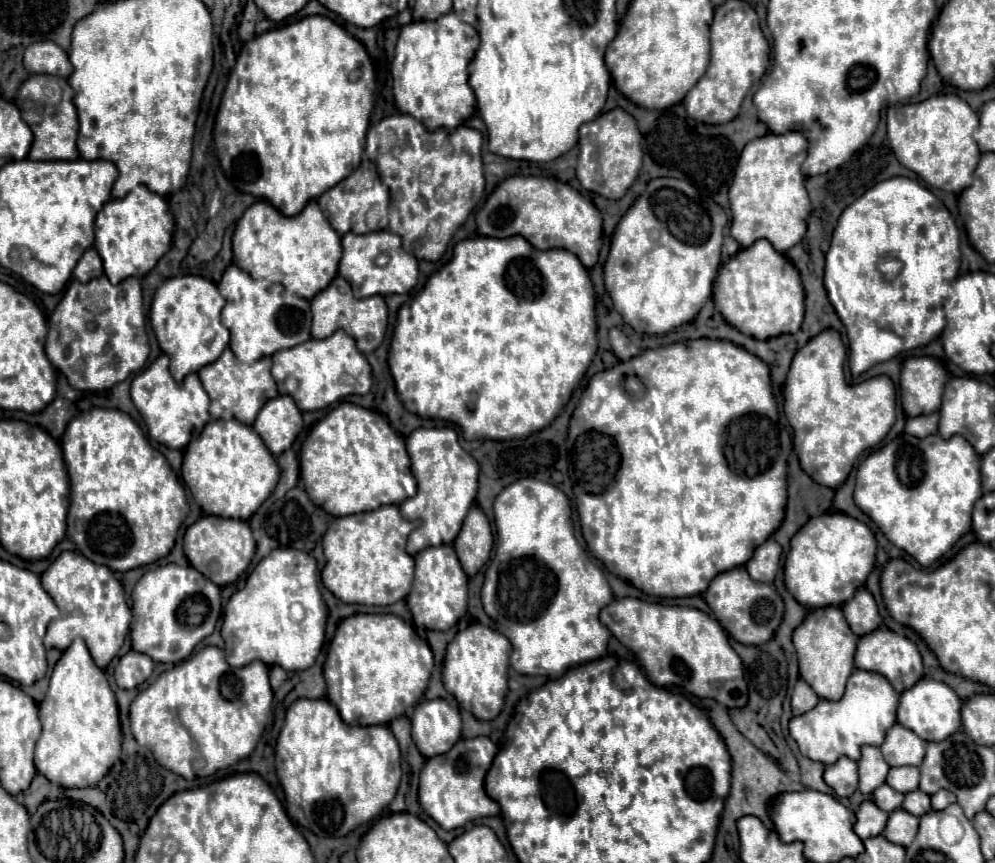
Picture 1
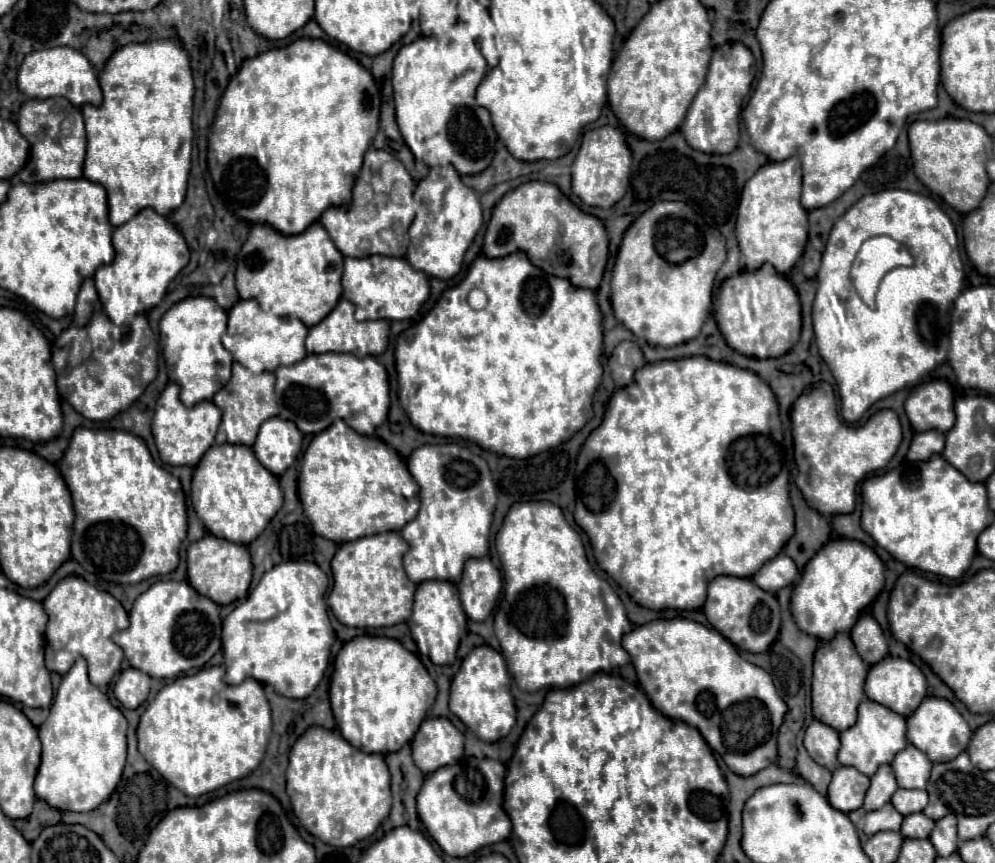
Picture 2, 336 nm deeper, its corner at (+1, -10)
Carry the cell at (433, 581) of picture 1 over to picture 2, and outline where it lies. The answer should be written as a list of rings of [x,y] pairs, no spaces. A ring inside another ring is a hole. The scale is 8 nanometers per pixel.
[[[430,580],[418,584],[412,615],[407,622],[410,635],[417,645],[418,654],[427,656],[434,664],[442,664],[442,666],[454,664],[458,642],[467,630],[467,622],[468,618],[458,598],[458,588],[452,582]]]

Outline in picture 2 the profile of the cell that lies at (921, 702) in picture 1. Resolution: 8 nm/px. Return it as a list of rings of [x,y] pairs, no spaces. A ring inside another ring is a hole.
[[[928,696],[926,702],[922,702],[922,706],[918,706],[918,710],[906,720],[906,724],[908,742],[918,746],[918,750],[922,750],[932,762],[950,762],[950,758],[956,758],[966,750],[972,736],[972,730],[960,712],[948,700],[934,696]]]

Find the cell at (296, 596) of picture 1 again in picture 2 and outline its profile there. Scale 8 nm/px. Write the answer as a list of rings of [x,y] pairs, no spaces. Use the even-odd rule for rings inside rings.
[[[282,562],[268,570],[250,596],[224,618],[222,650],[224,650],[224,682],[240,684],[244,678],[254,678],[270,684],[276,694],[284,698],[308,698],[320,684],[334,642],[334,630],[328,618],[324,594],[328,590],[328,576],[314,562]]]

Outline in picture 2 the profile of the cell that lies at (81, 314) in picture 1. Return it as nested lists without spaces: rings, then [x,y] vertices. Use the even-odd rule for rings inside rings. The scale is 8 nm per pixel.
[[[98,312],[86,328],[72,326],[62,334],[62,338],[66,338],[68,346],[60,348],[56,344],[52,356],[52,364],[58,374],[58,388],[68,404],[88,420],[106,422],[112,420],[116,414],[128,410],[158,374],[156,338],[144,314],[134,316],[128,326],[116,328],[104,312]],[[72,370],[82,370],[84,376],[80,378],[80,374],[76,374],[70,380],[68,376]]]

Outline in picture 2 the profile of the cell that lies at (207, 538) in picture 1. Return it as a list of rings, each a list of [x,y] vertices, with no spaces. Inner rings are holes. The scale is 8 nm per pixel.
[[[206,534],[188,546],[188,582],[198,594],[210,598],[212,602],[224,606],[234,600],[244,600],[250,588],[250,580],[252,562],[246,546],[216,538],[212,534]]]

